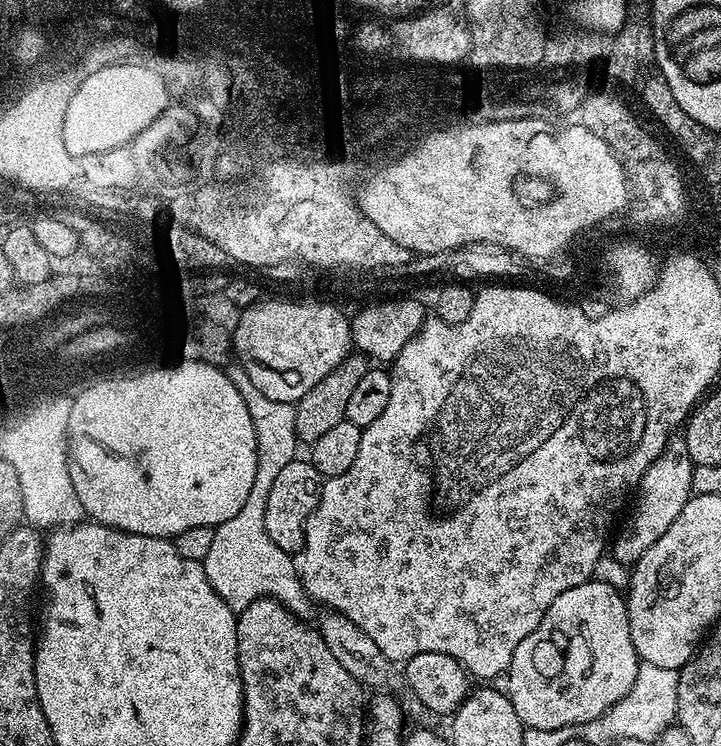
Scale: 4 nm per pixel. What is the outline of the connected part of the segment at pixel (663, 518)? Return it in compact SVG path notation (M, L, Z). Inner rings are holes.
M673 438L669 440L667 446L650 462L646 474L642 474L640 487L634 493L636 505L632 508L632 525L624 528L620 533L615 533L610 544L610 552L616 555L616 560L620 564L635 565L636 561L670 530L670 525L678 514L682 514L682 506L694 495L692 491L692 470L693 462L690 454L686 450L686 442L683 438Z

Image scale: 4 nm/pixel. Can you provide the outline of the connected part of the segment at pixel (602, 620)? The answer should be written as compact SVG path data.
M593 578L570 590L562 590L546 610L540 625L536 627L514 650L514 658L506 673L506 691L518 718L525 728L556 730L558 727L585 724L598 718L610 706L614 706L634 686L634 678L641 666L640 655L634 650L630 638L630 618L623 591L612 584Z

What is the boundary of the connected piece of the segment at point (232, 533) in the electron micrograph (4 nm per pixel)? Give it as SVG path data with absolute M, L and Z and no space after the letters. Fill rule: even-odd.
M230 364L226 368L230 382L238 386L238 394L246 402L246 410L250 410L250 418L254 421L256 431L256 449L258 450L258 470L254 470L254 486L250 486L250 495L242 510L234 514L234 518L226 518L226 522L217 524L214 542L202 562L204 573L214 586L218 598L226 602L235 613L239 613L250 602L263 596L270 596L279 604L284 604L293 614L301 618L314 608L313 601L304 591L304 583L300 580L298 564L282 546L274 546L270 542L270 534L266 534L266 498L270 498L270 486L278 473L284 469L286 462L297 459L298 441L296 439L296 406L286 402L274 402L274 398L266 398L254 382L250 382L250 374L239 364Z

